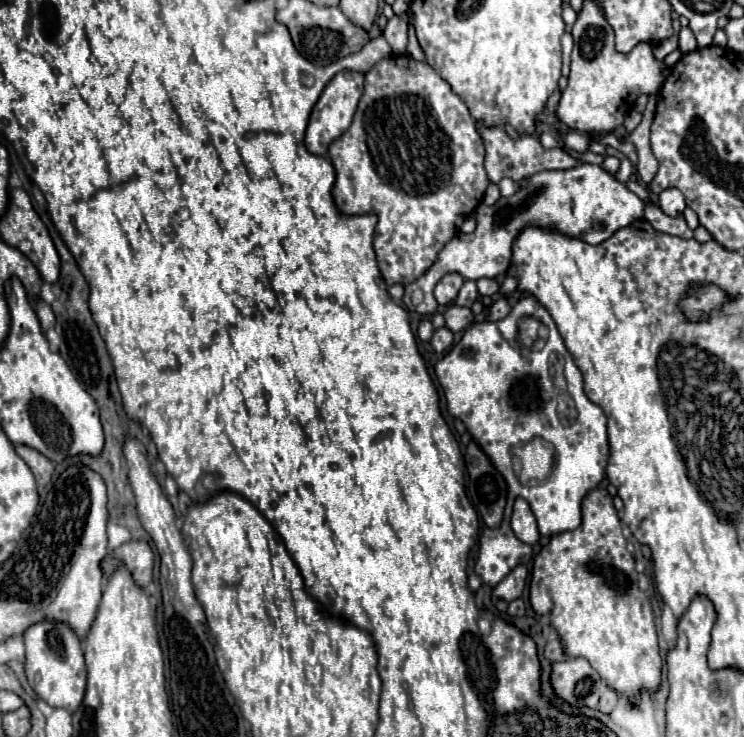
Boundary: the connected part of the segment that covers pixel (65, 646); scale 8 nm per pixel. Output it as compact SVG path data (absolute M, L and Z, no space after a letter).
M40 622L26 630L26 678L40 700L52 708L76 710L86 692L86 666L80 640L62 622Z

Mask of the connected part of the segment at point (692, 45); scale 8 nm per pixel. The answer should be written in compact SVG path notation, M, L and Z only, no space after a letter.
M682 28L680 30L680 46L678 48L680 48L682 54L688 54L688 52L696 50L696 38L694 38L690 28Z

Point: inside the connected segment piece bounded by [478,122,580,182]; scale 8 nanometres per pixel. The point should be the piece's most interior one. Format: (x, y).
(516, 159)

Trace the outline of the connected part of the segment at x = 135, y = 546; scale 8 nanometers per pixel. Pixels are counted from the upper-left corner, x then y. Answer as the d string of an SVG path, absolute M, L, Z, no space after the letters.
M130 540L130 542L118 546L116 550L112 550L102 560L104 578L110 578L120 564L124 564L130 570L136 586L144 588L146 584L150 584L152 570L154 570L154 554L146 542Z

